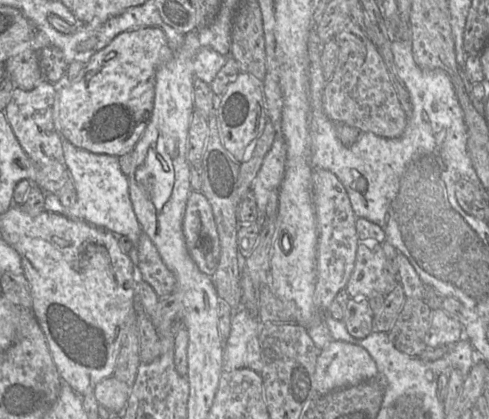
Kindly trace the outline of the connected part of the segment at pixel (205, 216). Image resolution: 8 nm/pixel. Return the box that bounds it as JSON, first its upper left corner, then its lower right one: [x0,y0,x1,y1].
[183,191,220,277]

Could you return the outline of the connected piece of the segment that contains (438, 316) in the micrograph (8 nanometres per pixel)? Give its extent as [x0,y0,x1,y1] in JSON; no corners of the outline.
[426,307,463,348]

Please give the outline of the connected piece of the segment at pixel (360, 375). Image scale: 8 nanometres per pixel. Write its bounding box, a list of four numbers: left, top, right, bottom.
[314,340,379,395]

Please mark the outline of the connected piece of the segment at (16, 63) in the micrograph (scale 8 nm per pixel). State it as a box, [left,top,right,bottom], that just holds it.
[4,49,42,91]

